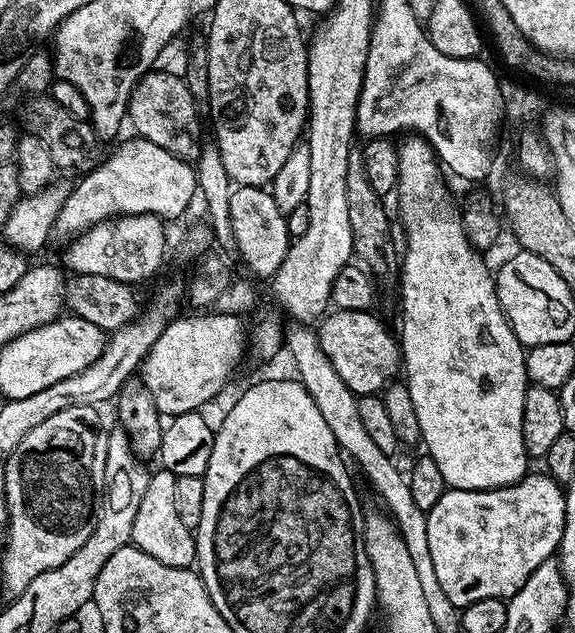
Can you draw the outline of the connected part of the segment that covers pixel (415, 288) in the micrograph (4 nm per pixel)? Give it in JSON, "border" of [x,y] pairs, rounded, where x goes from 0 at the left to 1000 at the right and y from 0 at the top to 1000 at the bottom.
{"border":[[[713,212],[704,216],[706,223],[697,223],[692,227],[692,294],[689,299],[689,311],[692,310],[692,329],[699,333],[699,354],[706,359],[706,392],[703,385],[703,403],[696,411],[696,450],[699,449],[699,531],[696,524],[696,548],[699,553],[699,572],[703,577],[703,603],[710,610],[710,616],[717,622],[717,637],[723,640],[723,660],[730,660],[730,679],[734,681],[732,700],[741,701],[739,712],[758,730],[758,736],[765,741],[765,749],[772,749],[772,761],[777,773],[798,771],[800,774],[821,774],[823,777],[843,777],[847,771],[875,771],[885,765],[899,765],[910,752],[917,750],[918,722],[915,717],[915,706],[911,705],[911,686],[908,684],[908,675],[911,673],[911,629],[915,627],[915,615],[918,611],[918,602],[915,599],[915,558],[917,551],[897,534],[897,528],[890,521],[890,515],[880,506],[880,499],[873,493],[873,485],[866,476],[866,466],[863,464],[863,452],[859,450],[861,431],[856,423],[850,423],[843,417],[840,400],[833,398],[830,392],[823,392],[814,382],[814,376],[807,370],[803,362],[803,351],[795,333],[783,330],[783,322],[776,318],[772,310],[774,288],[769,286],[770,267],[765,264],[765,254],[760,246],[755,245],[753,234],[743,221],[734,220],[725,212]]]}

